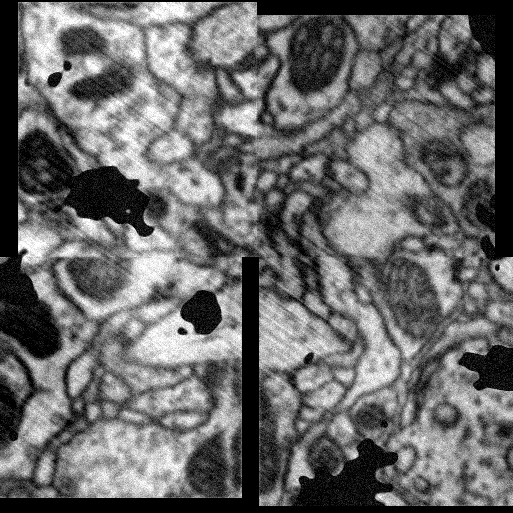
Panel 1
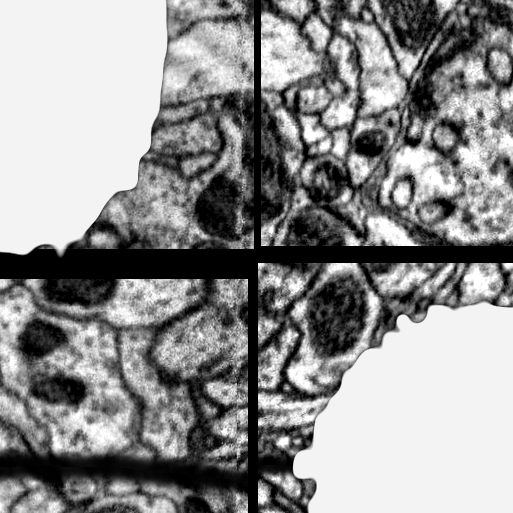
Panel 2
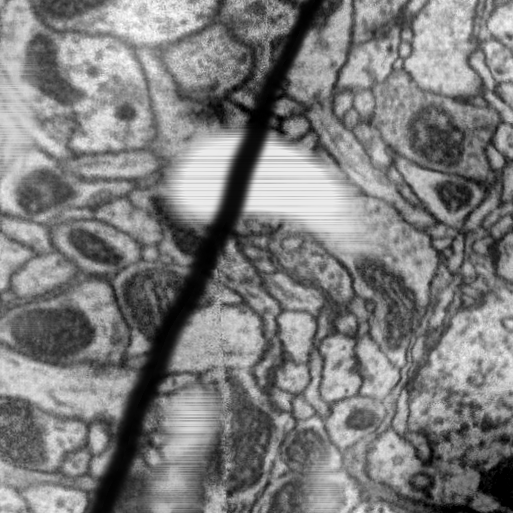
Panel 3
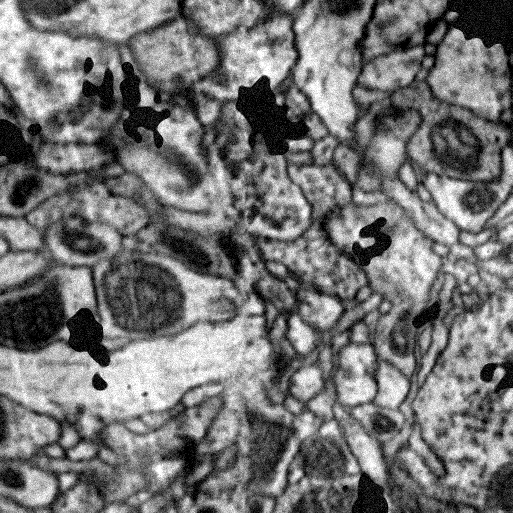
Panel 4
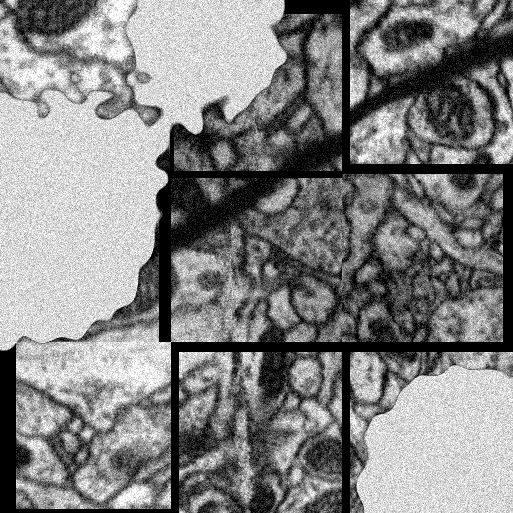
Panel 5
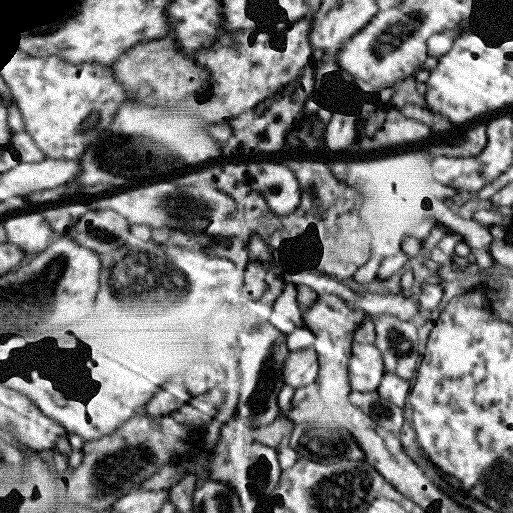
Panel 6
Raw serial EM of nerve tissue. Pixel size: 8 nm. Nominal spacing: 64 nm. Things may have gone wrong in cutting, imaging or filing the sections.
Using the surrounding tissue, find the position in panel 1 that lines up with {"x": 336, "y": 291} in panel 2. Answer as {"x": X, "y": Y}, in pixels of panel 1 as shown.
{"x": 316, "y": 22}

